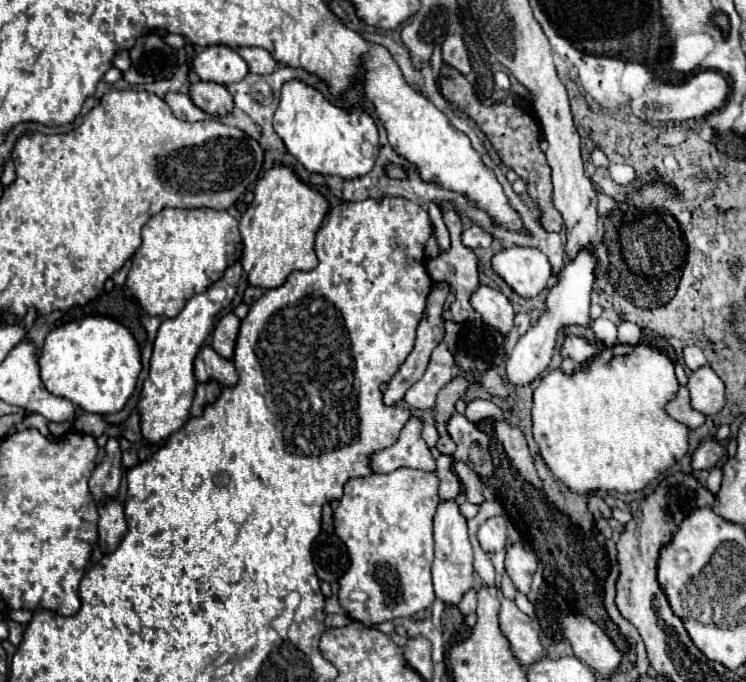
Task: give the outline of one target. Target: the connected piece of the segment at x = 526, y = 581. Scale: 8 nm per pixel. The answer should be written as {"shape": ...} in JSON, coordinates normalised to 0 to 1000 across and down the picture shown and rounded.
{"shape":[[[689,795],[678,806],[678,842],[694,862],[694,868],[705,871],[713,856],[713,845],[718,842],[721,833],[721,818],[710,806],[705,809],[705,801],[700,795]]]}

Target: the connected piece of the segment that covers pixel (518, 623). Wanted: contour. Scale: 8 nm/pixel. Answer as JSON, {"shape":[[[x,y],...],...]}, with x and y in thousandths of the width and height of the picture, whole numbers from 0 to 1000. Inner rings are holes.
{"shape":[[[668,868],[668,880],[673,886],[670,891],[670,924],[678,933],[684,953],[689,965],[697,971],[697,977],[710,977],[721,965],[729,962],[729,947],[724,941],[724,930],[716,924],[713,909],[694,894],[694,889],[673,874]]]}

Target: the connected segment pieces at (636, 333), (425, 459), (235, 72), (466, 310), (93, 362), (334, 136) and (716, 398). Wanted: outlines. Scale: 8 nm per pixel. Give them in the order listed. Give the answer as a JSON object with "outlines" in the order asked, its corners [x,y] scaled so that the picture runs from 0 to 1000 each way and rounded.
{"outlines":[[[[838,471],[828,479],[828,499],[834,504],[855,504],[859,496],[861,484],[851,474]]],[[[552,610],[544,619],[544,625],[539,628],[531,651],[525,651],[523,657],[507,660],[496,669],[496,689],[520,695],[531,686],[539,686],[539,683],[547,686],[550,683],[550,686],[582,692],[584,677],[574,660],[571,648],[566,645],[566,636],[563,636],[566,625],[568,625],[568,616]]],[[[279,67],[260,85],[260,103],[271,117],[311,123],[332,109],[330,88],[306,67]]],[[[609,308],[595,311],[595,328],[598,328],[598,334],[601,334],[601,340],[603,340],[603,355],[606,355],[606,361],[603,361],[601,370],[592,370],[587,378],[574,381],[571,396],[574,396],[574,402],[576,402],[576,408],[579,408],[582,413],[598,411],[598,413],[603,416],[603,422],[606,422],[606,428],[609,428],[609,434],[611,434],[611,443],[609,443],[606,452],[603,452],[606,469],[614,472],[614,475],[619,475],[619,472],[635,469],[635,463],[638,463],[635,452],[630,449],[630,431],[641,422],[641,378],[638,378],[635,370],[633,370],[630,364],[625,364],[625,361],[619,358],[619,352],[617,352],[619,326],[617,326],[617,317],[614,317]]],[[[115,463],[70,484],[56,507],[51,537],[67,578],[99,589],[113,604],[139,610],[166,598],[190,543],[188,513],[174,484],[155,469],[137,463]]],[[[402,117],[378,126],[375,152],[367,167],[367,191],[383,220],[413,249],[432,258],[456,258],[461,264],[491,258],[507,232],[507,191],[488,161],[461,161],[440,150],[424,129]]],[[[941,537],[928,545],[922,557],[922,572],[928,581],[928,598],[952,610],[971,598],[971,560],[960,551],[952,537]]]]}

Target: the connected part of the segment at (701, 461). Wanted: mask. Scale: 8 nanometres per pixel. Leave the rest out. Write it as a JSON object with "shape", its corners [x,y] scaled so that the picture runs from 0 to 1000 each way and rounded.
{"shape":[[[946,645],[941,648],[933,663],[928,666],[928,686],[936,689],[949,689],[960,683],[960,677],[973,666],[973,660],[960,648],[960,645]]]}

